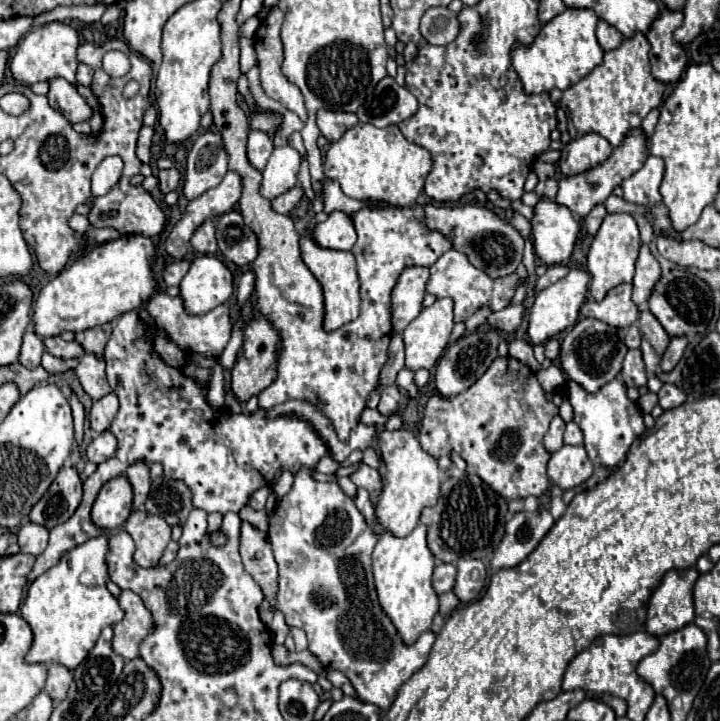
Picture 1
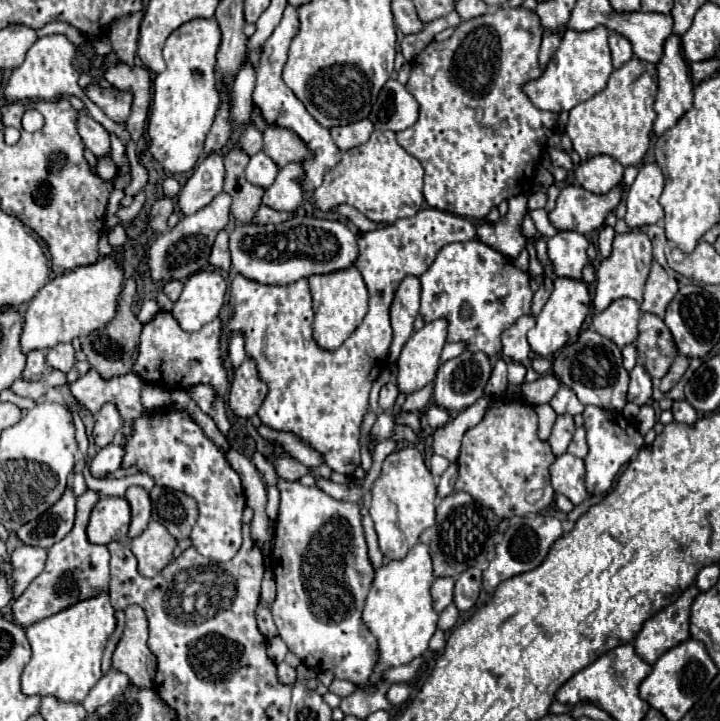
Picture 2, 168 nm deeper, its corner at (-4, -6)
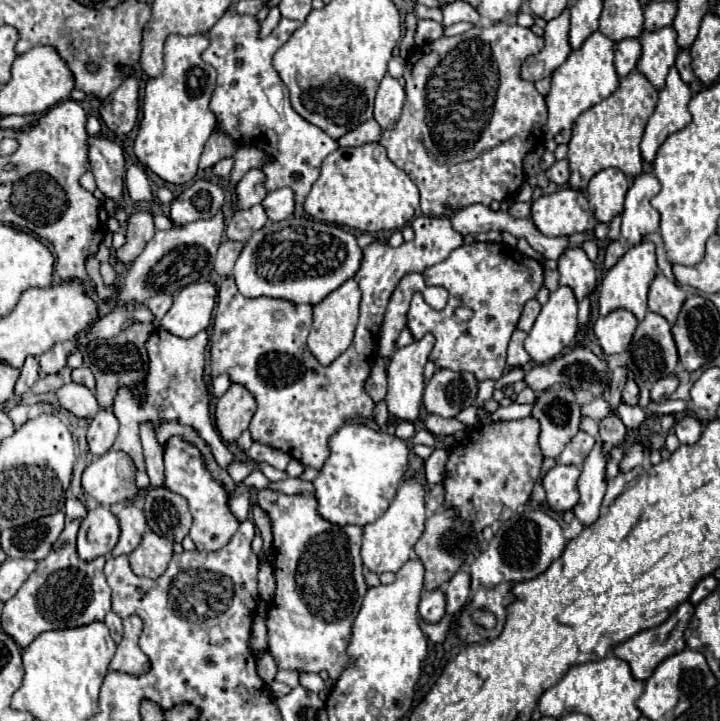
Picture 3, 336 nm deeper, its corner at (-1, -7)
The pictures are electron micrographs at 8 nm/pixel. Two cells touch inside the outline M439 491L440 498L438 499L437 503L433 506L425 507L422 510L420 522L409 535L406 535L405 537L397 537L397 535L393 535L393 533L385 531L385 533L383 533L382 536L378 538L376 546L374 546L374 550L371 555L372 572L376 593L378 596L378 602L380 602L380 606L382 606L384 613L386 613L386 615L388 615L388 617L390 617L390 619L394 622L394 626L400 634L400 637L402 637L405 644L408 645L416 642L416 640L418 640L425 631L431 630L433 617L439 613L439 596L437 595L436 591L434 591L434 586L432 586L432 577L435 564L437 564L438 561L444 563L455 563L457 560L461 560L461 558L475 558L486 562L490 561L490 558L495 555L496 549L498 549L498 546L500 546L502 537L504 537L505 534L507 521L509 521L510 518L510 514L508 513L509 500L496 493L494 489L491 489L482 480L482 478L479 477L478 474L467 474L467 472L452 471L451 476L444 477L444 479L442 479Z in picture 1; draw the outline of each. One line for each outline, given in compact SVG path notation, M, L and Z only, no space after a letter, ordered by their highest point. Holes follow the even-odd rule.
M452 471L451 476L442 479L439 491L440 498L437 503L425 507L420 517L420 522L426 525L428 547L434 558L444 563L455 563L461 558L490 561L490 558L495 555L496 549L500 546L507 521L510 518L508 513L509 500L491 489L478 474L467 474L467 472Z
M421 522L405 537L397 537L397 535L385 531L378 538L376 546L374 546L371 555L371 565L378 602L380 602L384 613L394 622L394 626L405 644L411 645L425 631L431 630L433 617L439 613L439 596L434 591L434 586L432 586L433 570L437 562L437 559L434 558L432 551L428 547L426 525Z

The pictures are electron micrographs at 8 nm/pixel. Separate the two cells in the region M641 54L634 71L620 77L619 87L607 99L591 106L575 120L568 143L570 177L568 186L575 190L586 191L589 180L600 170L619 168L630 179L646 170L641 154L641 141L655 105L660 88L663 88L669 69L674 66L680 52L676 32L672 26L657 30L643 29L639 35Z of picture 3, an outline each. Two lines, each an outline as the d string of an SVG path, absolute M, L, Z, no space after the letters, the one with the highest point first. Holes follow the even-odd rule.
M664 26L653 31L643 29L639 35L639 42L642 51L636 70L645 75L657 90L660 90L681 50L676 41L675 29L672 26Z
M639 70L620 77L619 87L607 99L591 106L575 120L568 143L570 177L568 186L575 190L586 191L589 180L600 170L619 168L630 179L646 170L641 154L641 141L655 105L659 91Z

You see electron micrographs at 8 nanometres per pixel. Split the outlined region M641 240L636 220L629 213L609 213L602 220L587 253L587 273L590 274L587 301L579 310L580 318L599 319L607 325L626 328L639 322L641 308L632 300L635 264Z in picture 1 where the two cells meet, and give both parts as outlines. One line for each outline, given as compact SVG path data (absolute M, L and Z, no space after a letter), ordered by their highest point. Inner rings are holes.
M609 213L602 220L587 253L587 273L590 274L588 297L602 301L610 289L620 283L633 282L635 264L639 255L641 240L636 220L629 213Z
M625 282L610 289L602 301L588 297L579 310L579 316L599 319L620 328L637 324L642 309L632 300L632 292L633 282Z

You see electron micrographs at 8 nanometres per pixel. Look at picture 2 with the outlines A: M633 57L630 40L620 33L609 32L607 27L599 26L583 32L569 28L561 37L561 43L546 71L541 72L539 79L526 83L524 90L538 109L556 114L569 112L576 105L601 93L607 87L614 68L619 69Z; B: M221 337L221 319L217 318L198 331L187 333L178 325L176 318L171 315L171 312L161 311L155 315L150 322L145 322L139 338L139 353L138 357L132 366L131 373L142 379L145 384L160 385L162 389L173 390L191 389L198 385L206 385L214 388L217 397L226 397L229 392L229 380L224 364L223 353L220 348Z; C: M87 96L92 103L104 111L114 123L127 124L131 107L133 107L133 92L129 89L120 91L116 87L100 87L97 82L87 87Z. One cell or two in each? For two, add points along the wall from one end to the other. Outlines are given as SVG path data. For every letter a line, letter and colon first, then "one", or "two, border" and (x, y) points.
A: two, border (609, 32), (610, 58), (615, 67)
B: one
C: one

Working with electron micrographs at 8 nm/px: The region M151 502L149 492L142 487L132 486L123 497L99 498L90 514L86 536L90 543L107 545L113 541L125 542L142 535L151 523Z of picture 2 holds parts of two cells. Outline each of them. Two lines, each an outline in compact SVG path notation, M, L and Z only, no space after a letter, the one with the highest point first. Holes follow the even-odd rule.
M132 486L127 489L123 496L130 505L131 522L127 539L132 540L145 531L151 523L151 502L149 492L142 487Z
M123 497L99 498L90 514L86 536L90 543L107 545L127 541L130 528L130 505Z

